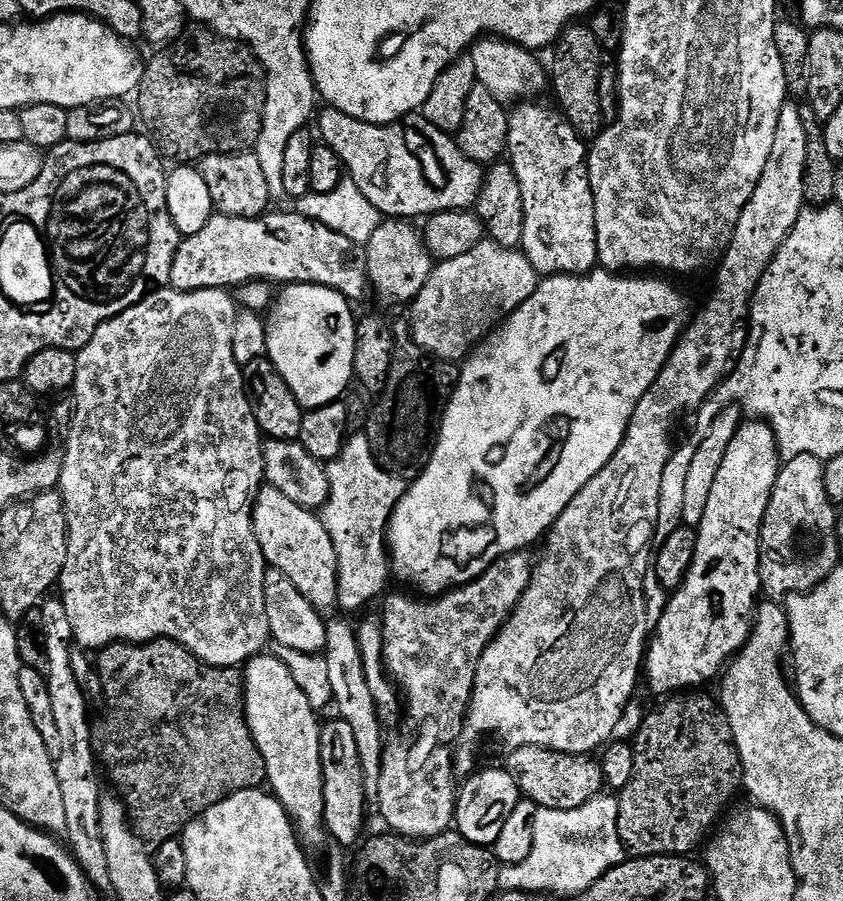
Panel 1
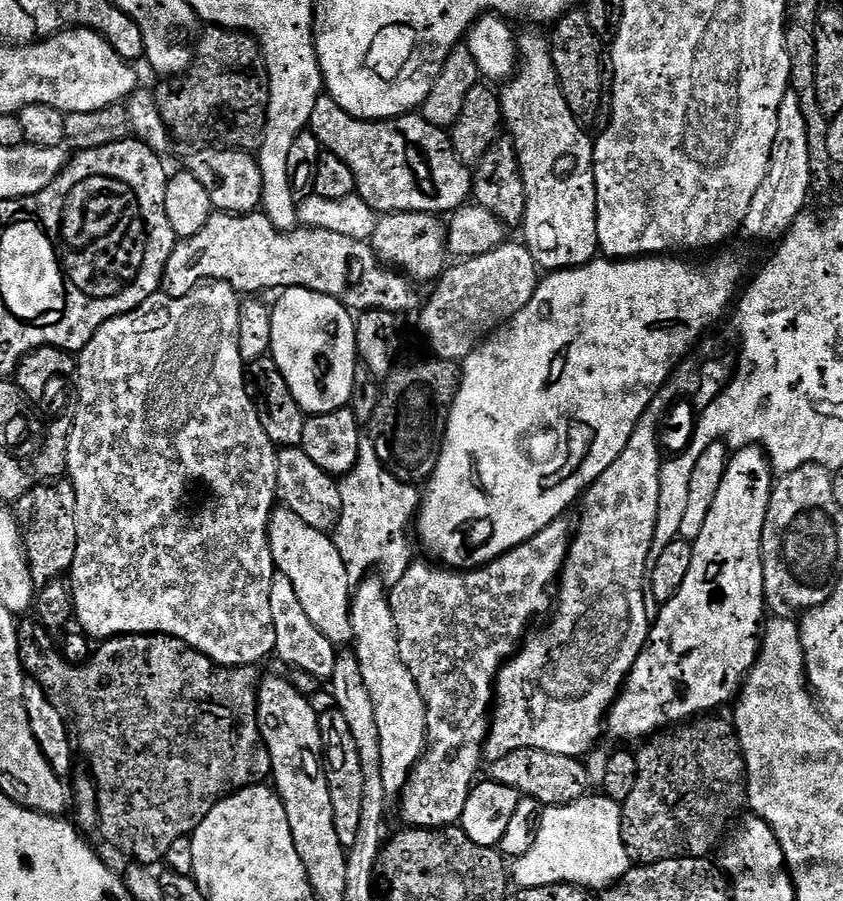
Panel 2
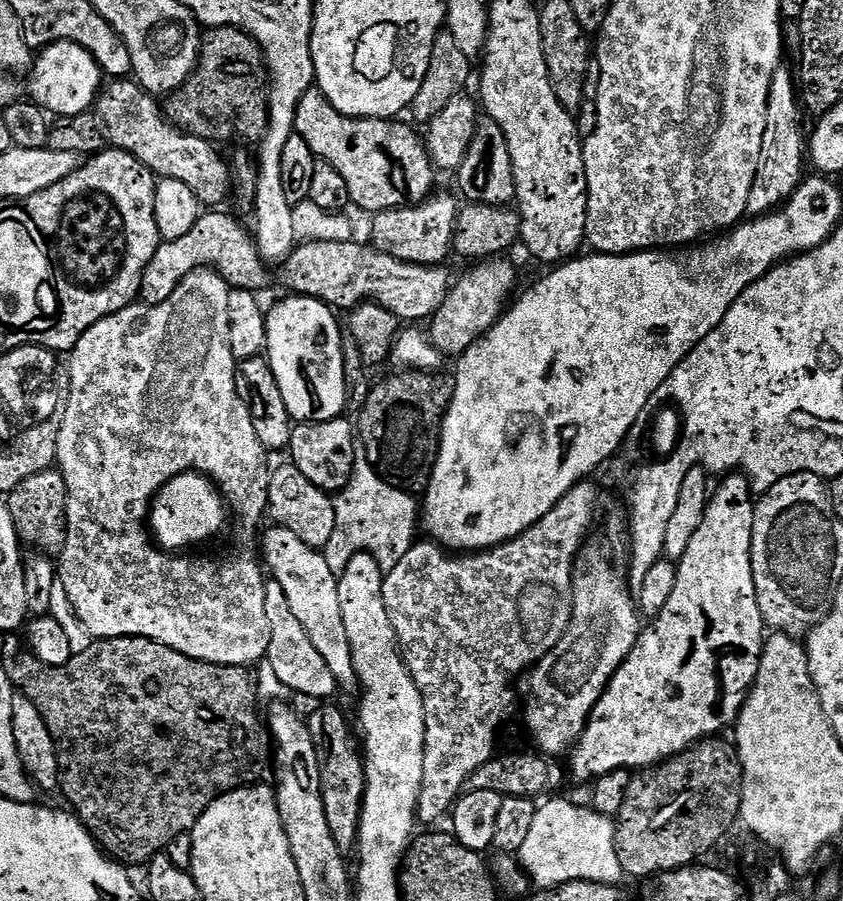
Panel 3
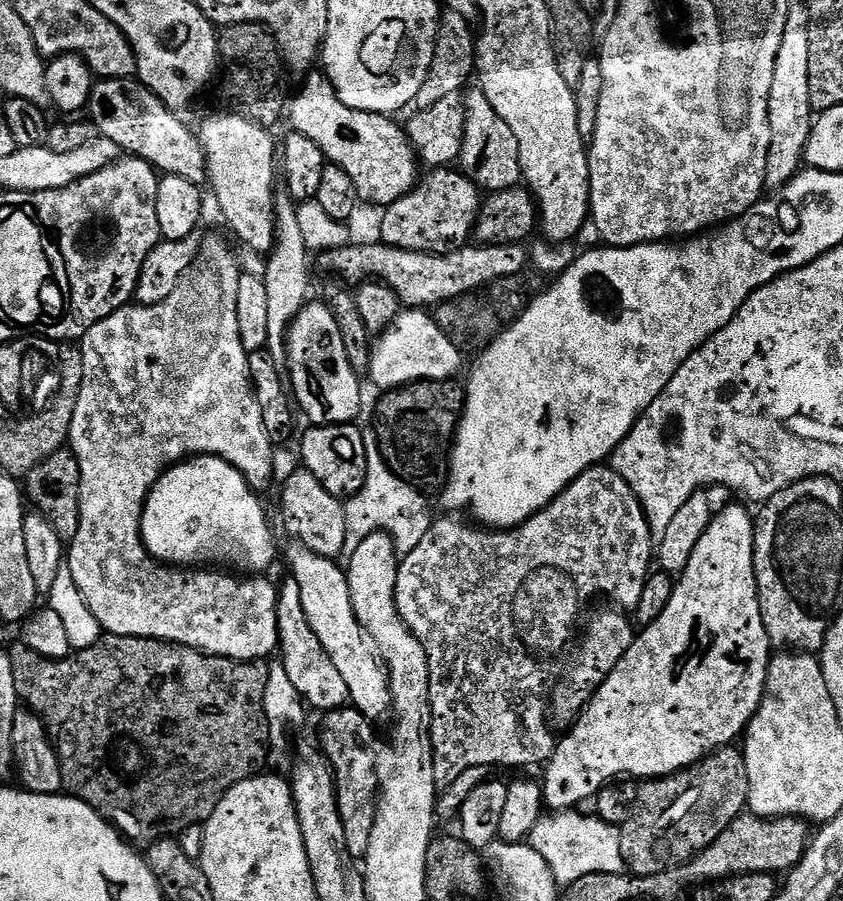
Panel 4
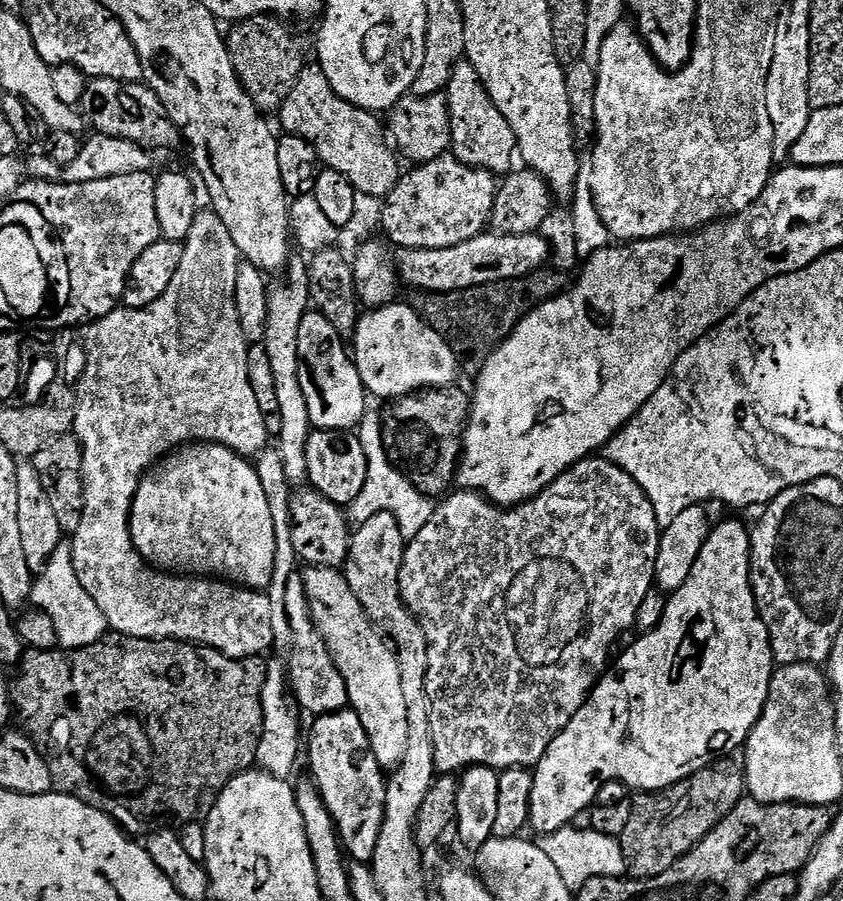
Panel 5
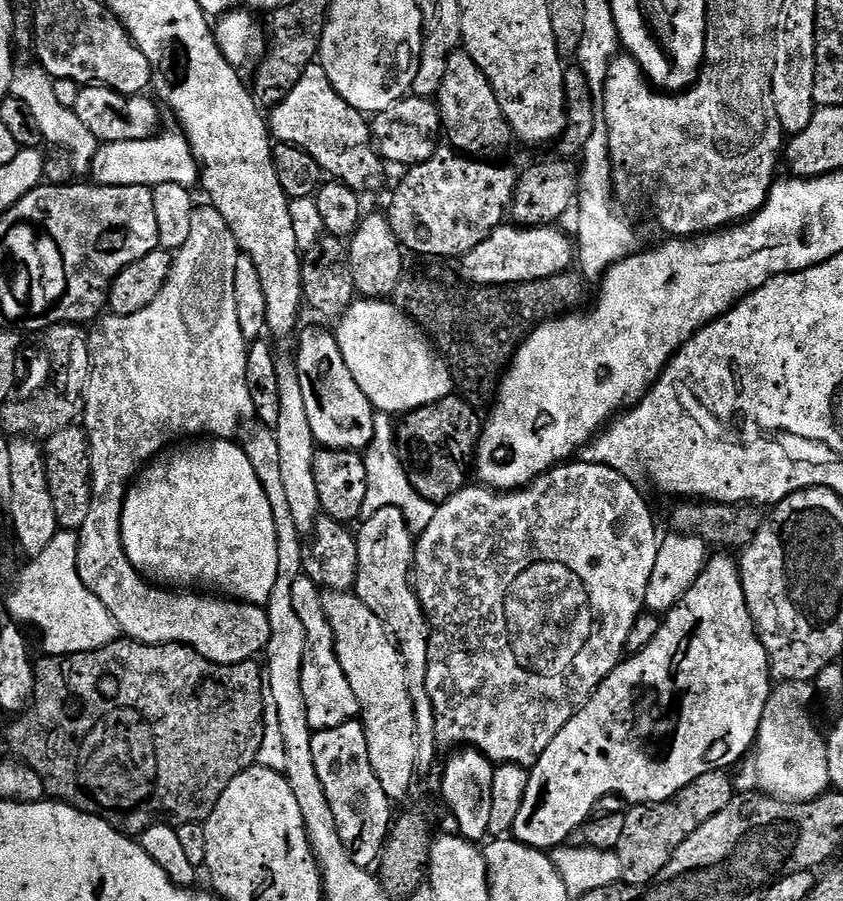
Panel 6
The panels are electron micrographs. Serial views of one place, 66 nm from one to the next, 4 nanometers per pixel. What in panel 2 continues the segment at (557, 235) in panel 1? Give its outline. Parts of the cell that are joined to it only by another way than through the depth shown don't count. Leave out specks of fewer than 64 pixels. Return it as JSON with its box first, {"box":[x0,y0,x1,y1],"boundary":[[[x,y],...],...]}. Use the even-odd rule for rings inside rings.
{"box":[499,30,600,273],"boundary":[[[528,30],[524,37],[520,36],[518,40],[518,67],[515,69],[511,80],[503,85],[504,93],[499,93],[500,111],[502,113],[503,123],[506,125],[507,135],[512,141],[512,147],[516,150],[516,157],[520,163],[520,173],[522,182],[526,186],[526,214],[522,225],[523,243],[527,245],[530,254],[536,260],[541,269],[549,273],[563,272],[566,268],[581,268],[584,264],[589,264],[597,259],[600,243],[598,242],[598,222],[596,221],[596,183],[594,182],[594,140],[590,135],[587,136],[585,125],[574,118],[570,106],[566,106],[566,98],[560,89],[560,83],[556,77],[556,67],[552,61],[552,49],[549,41],[539,36],[539,31]]]}

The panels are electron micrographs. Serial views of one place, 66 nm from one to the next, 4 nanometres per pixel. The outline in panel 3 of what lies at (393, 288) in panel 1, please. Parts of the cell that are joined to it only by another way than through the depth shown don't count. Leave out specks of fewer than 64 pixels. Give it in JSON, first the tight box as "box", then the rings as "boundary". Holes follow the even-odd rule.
{"box":[371,195,462,264],"boundary":[[[433,195],[418,203],[389,208],[386,212],[375,213],[372,224],[371,243],[383,252],[415,264],[444,264],[447,256],[454,252],[456,222],[460,218],[462,204],[452,196]]]}

